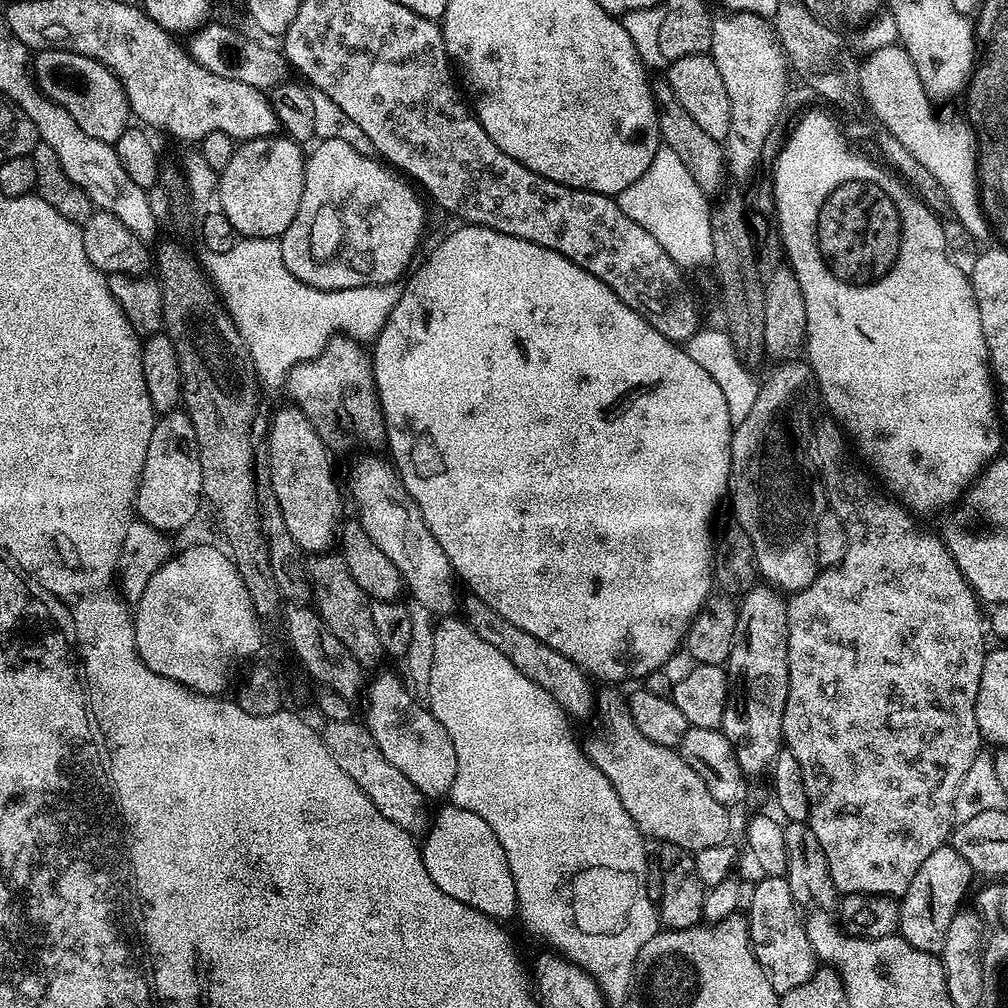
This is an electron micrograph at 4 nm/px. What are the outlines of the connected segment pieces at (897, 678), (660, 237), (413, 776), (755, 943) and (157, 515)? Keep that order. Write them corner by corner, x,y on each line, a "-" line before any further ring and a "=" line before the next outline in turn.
825,418
824,421
817,423
814,428
814,459
817,465
822,466
822,479
824,481
824,493
828,495
828,508
838,514
838,518
844,520
844,529
848,535
848,546
844,550
844,556
840,563
825,567
817,571
816,577
801,592
791,593
787,597
788,602
788,673
790,674
790,686
786,694
786,710
782,714
782,730
784,731
784,744
798,758
798,766
802,766
802,782
806,782
806,798
808,799
808,818
806,823
814,830
818,837
819,844
822,845
822,854
826,854
826,862
830,866
830,878
832,884
836,887
837,893
847,894
849,892
873,892
879,896
891,896
893,898
903,897
904,892
914,882
914,874
918,874
918,866
934,854
934,850
945,847
946,841
951,837
954,827
952,815
954,814
954,798
958,794
958,786
962,778
966,778
966,770
970,770
970,765
974,763
974,758
981,755
982,737
978,730
978,718
976,717
976,699
978,698
978,682
982,678
982,662
986,645
984,645
984,628
986,632
986,620
980,617
981,605
978,603
978,597
973,592
968,579
962,574
958,562
948,551
948,545
943,539
931,536
928,532
923,532
918,525
912,521
913,513
905,505
897,502
891,495
885,494
879,487
872,485
873,477
867,471
863,472
860,468
855,468
848,461
849,441
839,424
831,418
=
663,146
659,148
646,174
620,192
618,203
622,214
626,214
626,218
634,218
642,230
647,230
681,269
712,264
713,209
708,208
709,197
704,195
694,178
690,178
690,172
674,150
=
380,676
373,684
371,681
366,700
367,696
366,727
372,733
378,750
386,754
386,762
398,766
398,770
402,770
402,774
406,774
406,778
422,790
451,789
458,770
454,742
450,742
450,734
446,734
442,722
438,722
438,718
434,718
434,714
421,701
415,700
405,681
401,677
399,680
396,676
=
764,876
756,880
754,898
750,898
746,906
746,919
754,954
776,993
794,990
794,986
802,986
806,978
815,974
818,961
812,953
810,938
806,938
804,922
794,902
794,894
790,894
790,886
784,876
=
184,410
163,413
150,434
150,446
146,446
146,462
142,466
140,485
136,491
135,515
160,532
175,534
195,518
200,504
202,462
194,434
194,422
190,422

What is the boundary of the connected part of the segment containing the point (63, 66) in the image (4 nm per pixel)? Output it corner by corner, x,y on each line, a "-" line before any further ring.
47,48
44,52
35,53
32,60
32,71
36,83
43,92
51,100
58,102
58,106
62,106
66,110
66,114
70,114
70,118
74,118
74,122
78,122
78,126
82,126
82,130
86,130
86,134
90,134
90,138
98,138
102,142
115,145
116,139
124,133
125,128
129,127
130,109
124,88
118,82
116,75
105,64
100,64
77,52

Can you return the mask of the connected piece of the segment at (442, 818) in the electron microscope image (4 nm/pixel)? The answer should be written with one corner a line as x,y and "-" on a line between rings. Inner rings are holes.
448,806
445,812
440,812
437,816
435,813
434,819
423,837
422,851
426,870
430,874
430,878
434,878
434,886
438,886
438,890
446,890
446,894
450,894
450,898
458,898
458,902
466,902
466,906
493,918
517,915
514,878
510,874
506,850
502,850
502,842
498,842
494,830
490,830
490,826
486,826
486,822
482,822
482,818
478,818
478,814
455,806

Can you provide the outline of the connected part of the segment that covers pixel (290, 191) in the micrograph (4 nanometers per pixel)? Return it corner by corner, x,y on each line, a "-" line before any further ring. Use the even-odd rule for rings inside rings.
283,134
243,141
237,147
234,158
218,173
215,199
220,199
219,211
226,214
233,230
244,238
266,238
275,240
283,234
286,226
298,212
300,201
300,182
304,179
305,153
300,153
301,145
295,140
289,140

